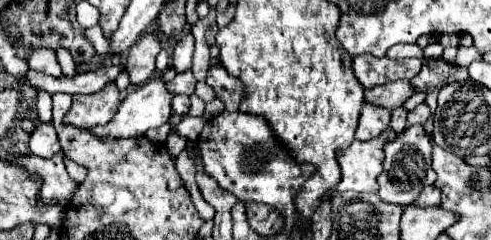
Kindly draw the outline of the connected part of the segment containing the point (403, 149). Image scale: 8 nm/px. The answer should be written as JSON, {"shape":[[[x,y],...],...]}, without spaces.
{"shape":[[[415,124],[407,130],[403,130],[393,142],[385,144],[385,162],[383,172],[377,178],[379,182],[379,196],[383,202],[391,204],[413,204],[413,200],[419,196],[419,192],[425,186],[431,186],[435,182],[435,172],[431,168],[431,142],[425,134],[421,124]]]}

